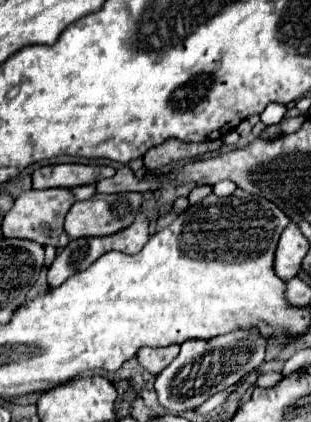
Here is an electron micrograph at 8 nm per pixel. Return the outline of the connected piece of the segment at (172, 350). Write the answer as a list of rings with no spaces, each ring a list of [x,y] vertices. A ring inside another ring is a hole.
[[[167,346],[167,348],[141,348],[137,352],[137,360],[143,370],[151,374],[159,374],[163,368],[167,368],[173,358],[179,354],[179,346]]]

